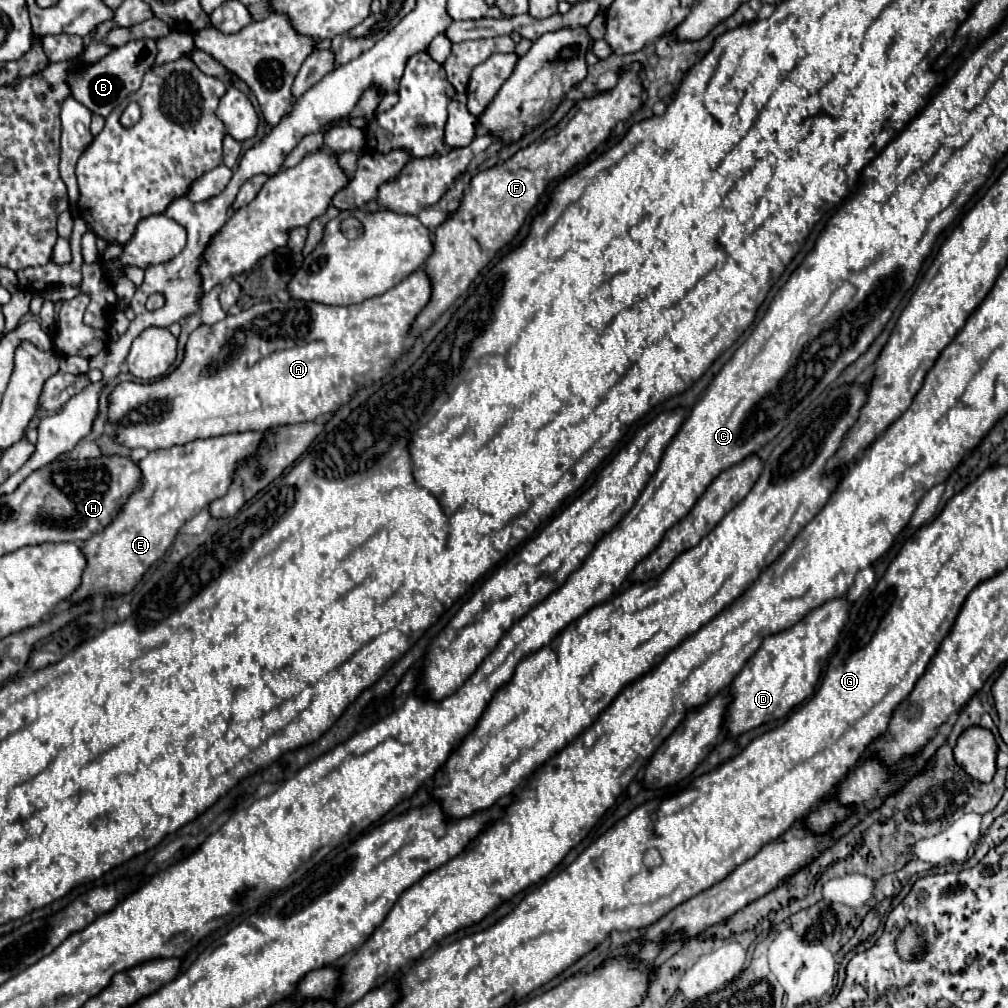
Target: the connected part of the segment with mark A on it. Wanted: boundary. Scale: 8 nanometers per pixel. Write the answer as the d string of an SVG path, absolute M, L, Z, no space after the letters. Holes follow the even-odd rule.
M416 270L416 274L410 274L404 282L400 282L398 286L394 286L392 290L388 290L382 296L376 298L368 298L362 304L354 304L354 306L324 306L318 302L296 302L296 300L288 300L288 302L260 302L248 310L242 310L240 314L232 316L228 314L224 320L212 324L212 326L198 326L186 344L186 352L184 352L184 360L182 364L168 374L162 380L150 382L150 384L136 384L136 382L122 382L116 386L116 390L110 394L110 414L108 414L108 422L118 430L118 442L122 442L128 448L146 448L146 450L158 450L158 448L172 448L178 444L186 444L192 442L196 438L216 438L216 436L224 436L224 434L236 434L236 432L246 432L246 430L268 430L268 426L280 426L284 422L308 422L308 420L316 420L318 416L330 414L334 410L338 410L338 406L346 404L354 392L356 386L368 386L372 384L376 378L380 378L390 360L398 358L402 352L402 344L408 336L408 330L416 318L416 314L426 306L430 298L430 286L428 286L428 278L424 278L422 270ZM278 324L312 324L312 326L278 326ZM264 346L276 346L272 348L272 352L276 350L276 354L272 354L272 358L262 358L264 356Z

